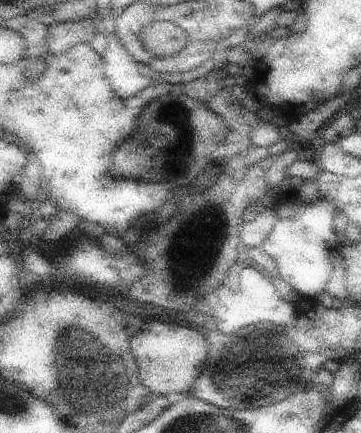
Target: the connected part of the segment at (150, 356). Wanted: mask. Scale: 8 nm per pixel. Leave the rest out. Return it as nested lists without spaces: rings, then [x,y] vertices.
[[[157,320],[135,333],[131,337],[130,347],[136,358],[141,384],[150,390],[152,396],[165,396],[171,392],[191,392],[205,368],[209,343],[205,334],[197,330]]]

